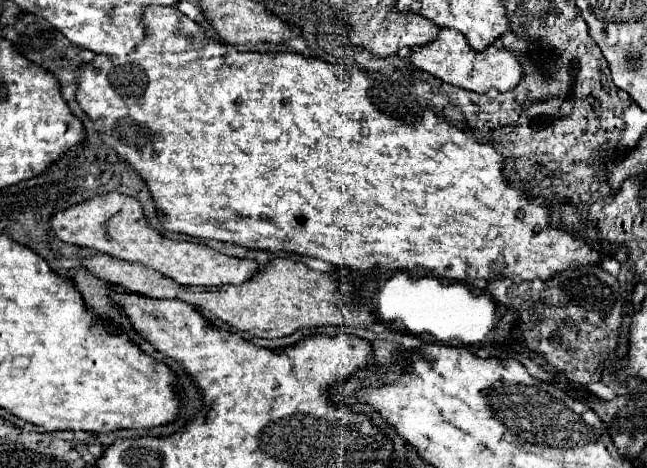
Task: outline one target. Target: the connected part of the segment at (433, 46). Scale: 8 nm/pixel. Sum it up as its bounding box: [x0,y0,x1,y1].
[411,29,521,93]

